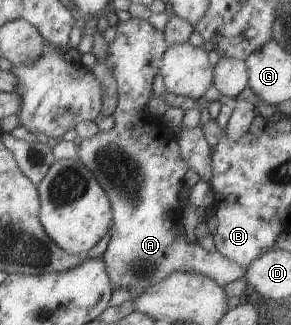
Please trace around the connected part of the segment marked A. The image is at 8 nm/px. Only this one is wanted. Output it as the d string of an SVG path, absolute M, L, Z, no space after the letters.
M131 17L127 21L115 21L115 36L107 45L107 52L103 61L109 74L115 79L116 94L118 95L115 110L112 112L113 128L103 132L97 131L90 138L79 139L77 161L81 162L97 180L97 184L107 195L107 200L111 205L112 224L110 228L110 239L105 251L102 253L103 268L107 272L109 282L114 289L129 290L131 294L141 294L149 286L161 282L167 278L171 272L197 272L207 278L211 278L220 287L242 278L245 268L237 266L221 256L217 250L206 251L197 243L191 243L185 234L178 229L177 223L173 223L173 218L181 214L179 209L183 209L183 202L179 194L183 192L183 176L189 166L185 160L179 156L178 142L171 130L163 126L163 121L158 116L153 116L145 106L151 93L153 78L159 73L161 58L168 47L164 34L155 30L147 20L139 20Z

